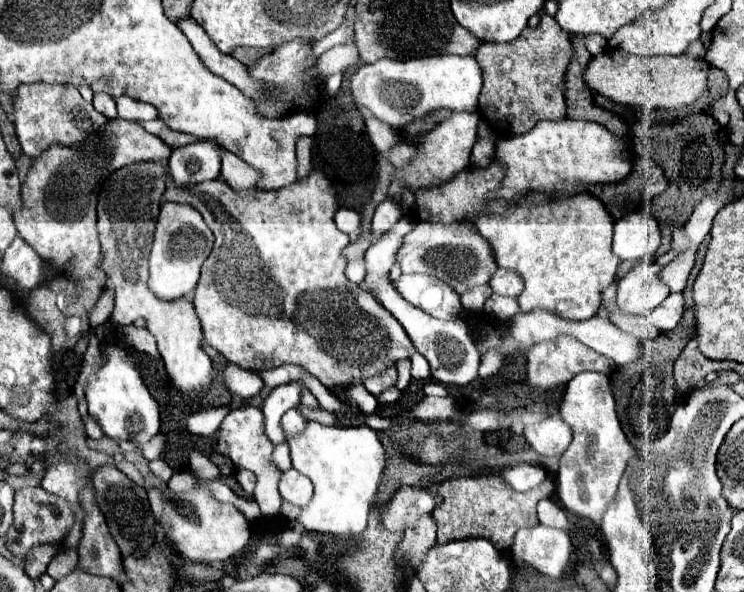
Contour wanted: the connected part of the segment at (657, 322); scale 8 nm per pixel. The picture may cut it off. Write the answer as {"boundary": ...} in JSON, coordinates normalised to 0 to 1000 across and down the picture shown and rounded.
{"boundary":[[[901,497],[887,517],[882,517],[871,530],[871,541],[887,557],[906,557],[917,537],[917,520],[919,520],[917,497]]]}

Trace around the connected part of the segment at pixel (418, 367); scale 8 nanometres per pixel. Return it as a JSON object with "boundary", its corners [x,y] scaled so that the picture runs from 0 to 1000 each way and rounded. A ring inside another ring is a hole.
{"boundary":[[[554,595],[554,639],[559,639],[559,642],[578,639],[575,611],[573,611],[570,601],[565,601],[562,595]]]}

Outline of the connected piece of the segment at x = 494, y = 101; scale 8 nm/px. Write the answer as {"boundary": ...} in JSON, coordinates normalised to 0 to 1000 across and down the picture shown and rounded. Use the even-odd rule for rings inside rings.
{"boundary":[[[737,24],[728,27],[726,41],[720,47],[704,47],[704,54],[683,74],[645,74],[640,88],[640,101],[651,122],[651,145],[645,155],[645,182],[642,193],[648,203],[661,216],[661,223],[669,233],[704,226],[712,216],[718,216],[726,203],[753,203],[761,196],[761,176],[758,176],[758,122],[769,98],[769,74],[766,57],[758,54],[747,34]]]}

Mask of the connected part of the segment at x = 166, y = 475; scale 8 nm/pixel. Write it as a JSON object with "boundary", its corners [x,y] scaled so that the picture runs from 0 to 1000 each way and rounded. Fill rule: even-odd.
{"boundary":[[[204,777],[202,780],[202,797],[210,801],[212,807],[218,807],[218,811],[228,811],[228,804],[234,801],[231,791],[220,777]]]}

